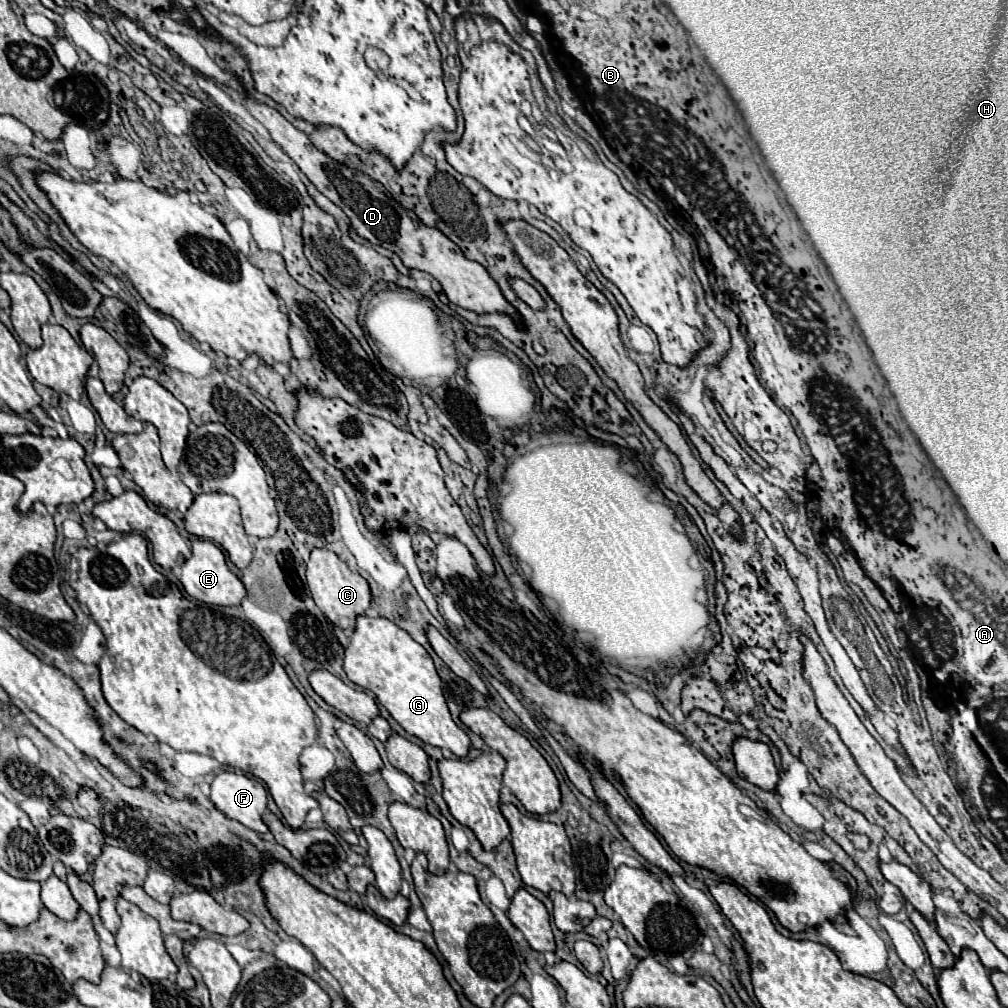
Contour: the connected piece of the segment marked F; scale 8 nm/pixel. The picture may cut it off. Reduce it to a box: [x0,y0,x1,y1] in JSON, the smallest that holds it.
[209,772,269,834]

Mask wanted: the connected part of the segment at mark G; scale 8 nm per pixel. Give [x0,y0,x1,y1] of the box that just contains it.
[343,616,471,758]

